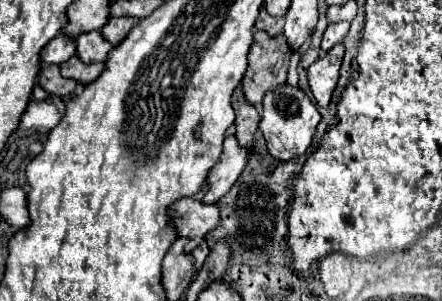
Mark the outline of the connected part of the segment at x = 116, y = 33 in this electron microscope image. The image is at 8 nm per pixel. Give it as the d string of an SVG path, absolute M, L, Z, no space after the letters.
M120 16L120 18L108 18L108 22L102 26L100 34L110 42L110 44L120 44L124 40L124 36L130 32L130 28L136 24L138 20L134 18L126 18L126 16Z

